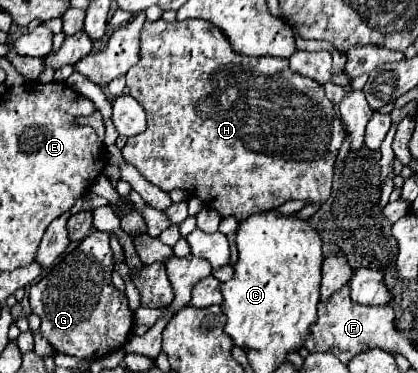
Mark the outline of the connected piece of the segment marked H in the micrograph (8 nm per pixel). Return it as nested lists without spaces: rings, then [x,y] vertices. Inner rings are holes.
[[[197,18],[197,20],[183,20],[183,22],[171,22],[171,24],[167,24],[165,20],[145,22],[145,30],[141,34],[141,60],[137,66],[133,66],[127,72],[127,86],[131,88],[131,96],[135,100],[139,100],[147,112],[147,130],[137,136],[131,136],[127,140],[127,144],[123,146],[123,158],[129,164],[133,164],[147,182],[159,186],[163,192],[171,192],[173,188],[183,188],[189,194],[203,200],[203,204],[216,210],[223,218],[235,216],[237,220],[245,220],[257,212],[273,210],[289,200],[301,200],[305,204],[319,204],[319,206],[323,206],[329,200],[333,162],[337,158],[339,146],[345,140],[345,130],[337,116],[335,106],[325,96],[323,84],[317,84],[309,78],[299,76],[299,74],[295,74],[295,84],[293,84],[293,72],[289,70],[287,58],[271,58],[271,56],[249,58],[249,56],[237,54],[231,48],[231,42],[227,40],[227,36],[209,20]]]

